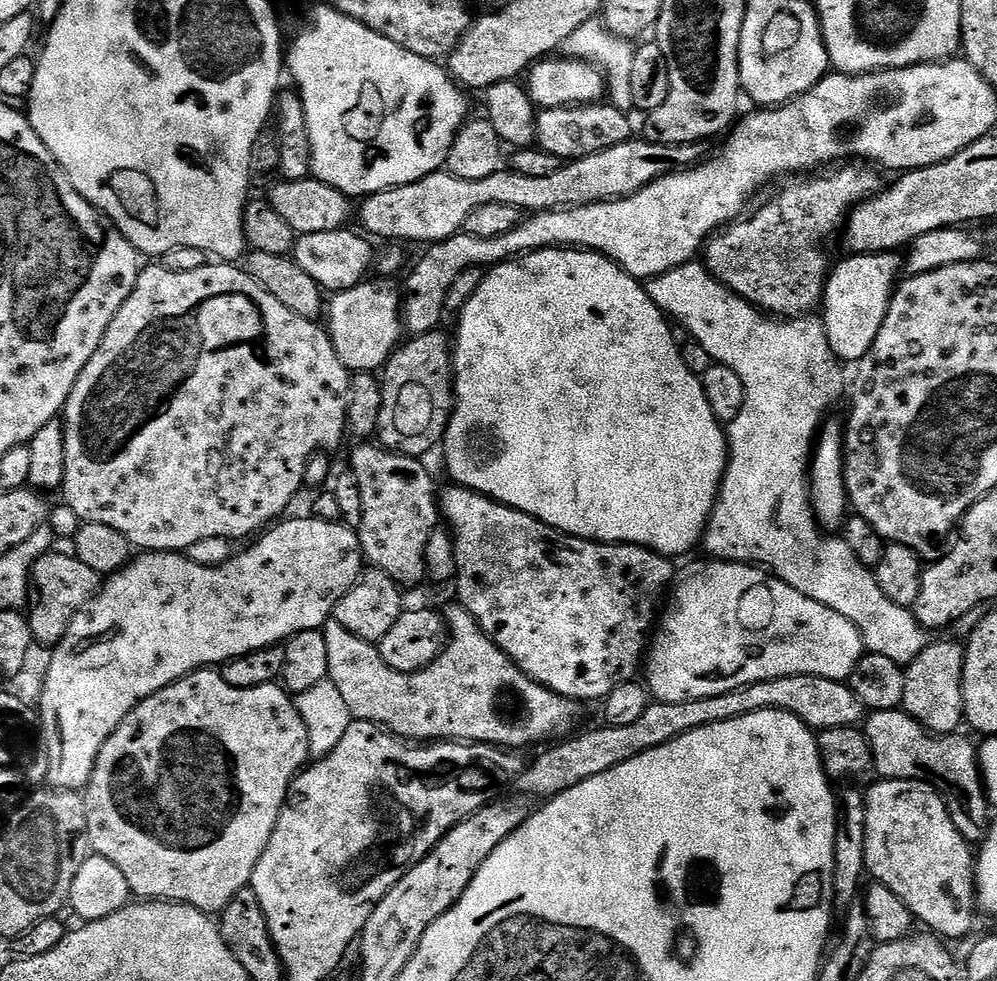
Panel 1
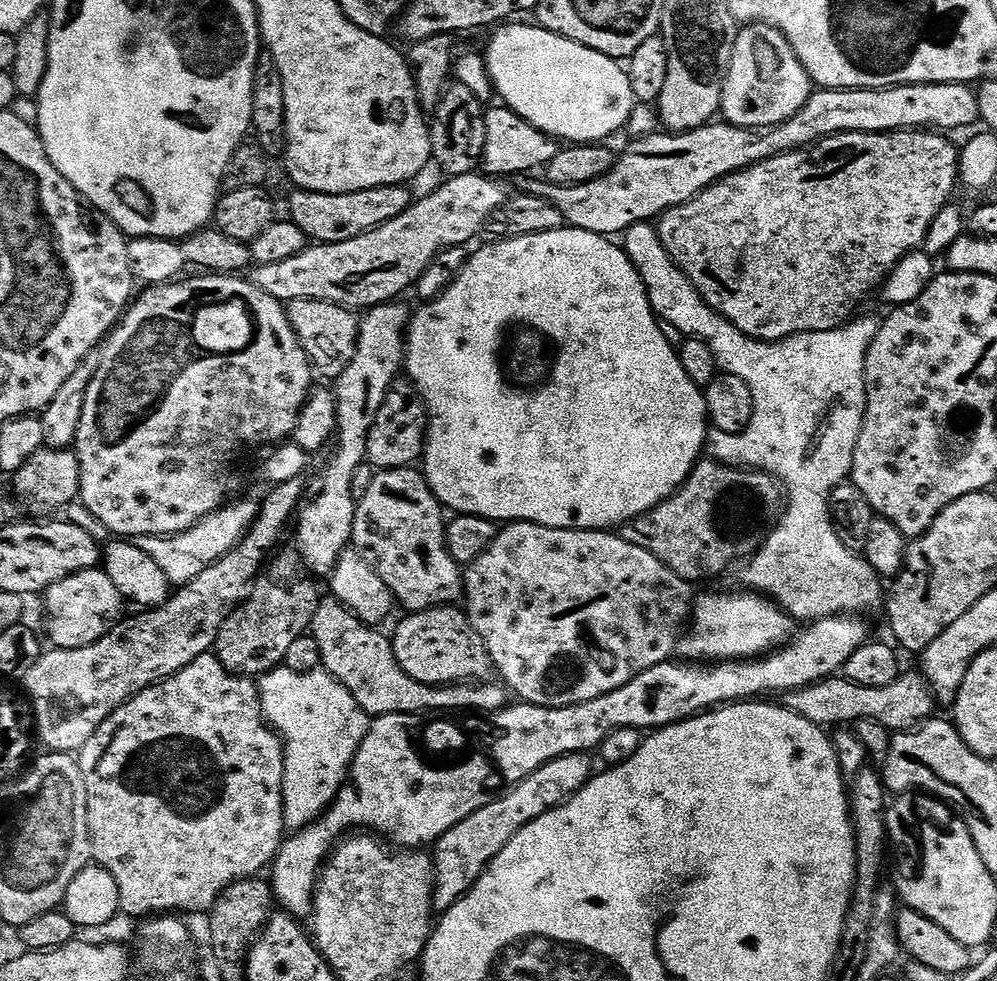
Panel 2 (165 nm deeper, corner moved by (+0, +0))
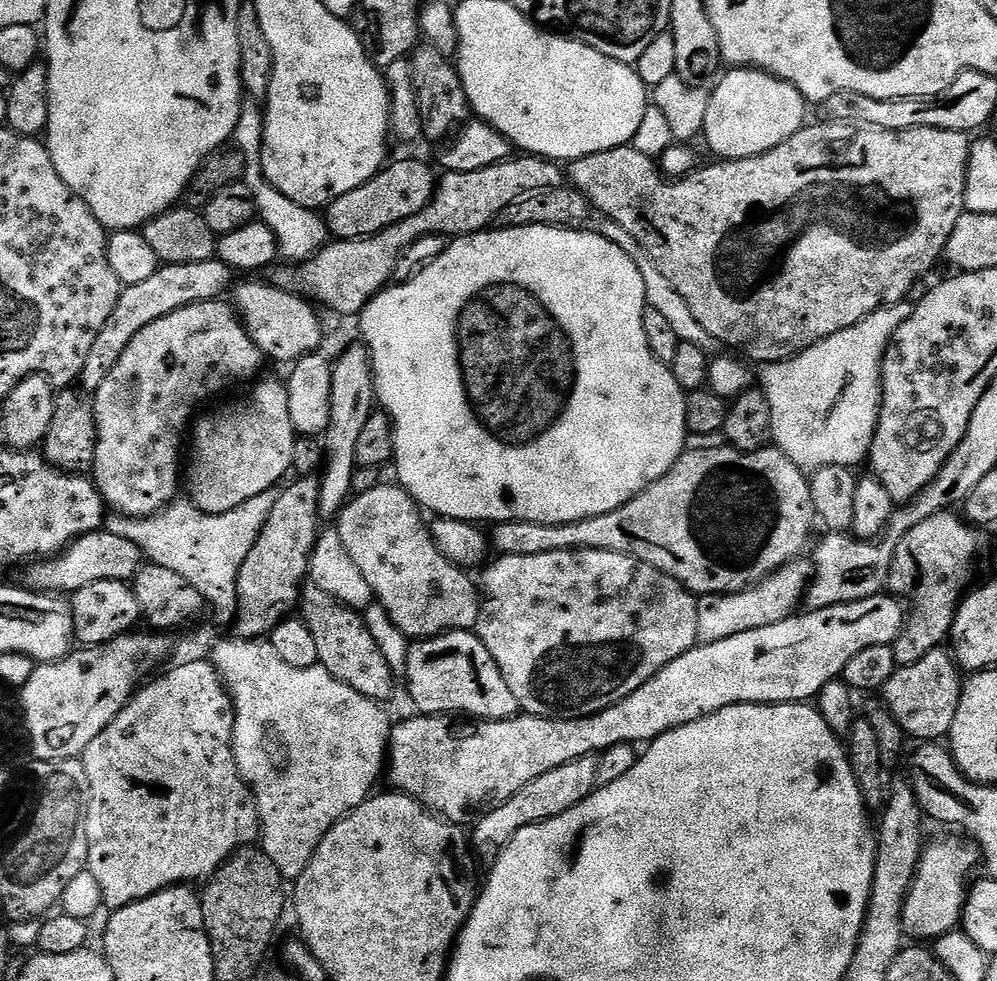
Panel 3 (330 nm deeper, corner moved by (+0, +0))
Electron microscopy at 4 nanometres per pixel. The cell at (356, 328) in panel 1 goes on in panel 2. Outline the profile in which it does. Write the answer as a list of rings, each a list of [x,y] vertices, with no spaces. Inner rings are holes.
[[[294,300],[287,305],[288,321],[308,355],[308,361],[317,373],[335,381],[350,366],[356,353],[358,316],[355,311],[339,308],[336,304],[321,300]]]

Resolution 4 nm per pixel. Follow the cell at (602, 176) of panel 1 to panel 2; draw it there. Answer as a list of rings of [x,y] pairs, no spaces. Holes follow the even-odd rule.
[[[907,84],[906,86],[898,86],[897,88],[820,88],[813,91],[812,97],[806,102],[806,106],[802,106],[802,110],[798,110],[798,114],[794,114],[785,124],[777,124],[775,128],[769,128],[764,131],[755,128],[739,128],[727,122],[713,122],[698,128],[694,132],[682,132],[679,134],[655,134],[648,137],[642,137],[641,140],[632,144],[632,152],[628,152],[625,156],[621,155],[617,159],[616,165],[608,171],[605,176],[599,176],[596,180],[587,180],[584,184],[575,184],[569,188],[558,188],[555,186],[545,187],[542,192],[544,199],[549,200],[554,207],[564,215],[565,225],[577,228],[578,230],[586,230],[593,232],[599,236],[616,238],[623,234],[627,228],[635,224],[646,224],[655,221],[664,215],[665,212],[676,208],[679,204],[685,204],[687,200],[693,200],[695,196],[707,190],[711,184],[715,184],[717,180],[723,180],[726,176],[731,176],[734,172],[740,172],[744,168],[750,167],[752,164],[760,164],[763,160],[769,160],[772,156],[783,156],[787,152],[795,152],[797,150],[807,149],[809,146],[820,143],[827,136],[837,136],[843,132],[898,132],[901,130],[948,130],[944,128],[968,128],[972,123],[980,120],[980,107],[976,101],[976,92],[967,84]]]

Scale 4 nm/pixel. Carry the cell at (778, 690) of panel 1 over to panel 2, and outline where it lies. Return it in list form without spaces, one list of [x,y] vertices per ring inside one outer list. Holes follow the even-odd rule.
[[[916,670],[905,671],[893,684],[882,688],[862,688],[843,678],[829,678],[791,693],[787,700],[787,707],[797,716],[805,716],[811,724],[819,725],[825,730],[832,730],[837,726],[855,726],[859,720],[873,720],[892,734],[910,732],[920,727],[924,721],[933,719],[932,708],[937,707],[930,686]]]

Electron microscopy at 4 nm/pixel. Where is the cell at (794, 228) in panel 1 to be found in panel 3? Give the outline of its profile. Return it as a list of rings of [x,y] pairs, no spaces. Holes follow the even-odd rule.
[[[819,122],[813,124],[813,128],[811,128],[811,126],[801,128],[800,131],[795,132],[790,138],[786,138],[786,142],[774,146],[774,150],[763,152],[750,158],[742,158],[741,160],[712,162],[716,164],[710,165],[709,168],[703,168],[703,166],[697,167],[695,170],[689,172],[687,176],[681,176],[679,178],[666,178],[653,157],[639,153],[633,146],[602,150],[598,154],[586,154],[582,158],[571,161],[571,163],[567,165],[566,176],[570,181],[571,187],[578,189],[583,196],[588,197],[589,205],[591,205],[595,211],[597,208],[597,210],[601,212],[599,214],[601,217],[613,220],[615,224],[622,226],[622,230],[626,230],[626,234],[630,234],[630,238],[634,238],[634,242],[638,242],[642,246],[642,250],[646,250],[646,254],[652,259],[654,266],[658,266],[662,278],[666,278],[666,282],[670,282],[670,286],[674,286],[674,290],[678,290],[678,294],[682,294],[682,298],[686,300],[686,306],[690,308],[690,314],[694,318],[694,322],[698,322],[698,326],[702,330],[706,330],[706,334],[714,337],[717,345],[723,346],[723,344],[725,344],[725,346],[728,347],[725,349],[731,350],[736,354],[741,354],[740,352],[742,352],[744,355],[749,356],[749,358],[746,357],[749,361],[760,360],[759,363],[761,365],[777,364],[780,360],[789,360],[791,356],[797,356],[802,350],[806,350],[810,346],[822,342],[822,338],[830,338],[830,334],[838,334],[842,330],[846,330],[850,326],[862,322],[862,318],[874,314],[874,310],[886,308],[889,304],[898,304],[907,301],[911,289],[925,279],[923,276],[926,275],[936,263],[941,263],[946,242],[950,238],[950,234],[954,234],[954,226],[958,226],[958,218],[962,218],[962,214],[966,210],[964,195],[966,194],[970,140],[965,133],[951,132],[950,130],[942,130],[941,128],[882,130],[881,128],[866,128],[850,124],[822,124]]]

